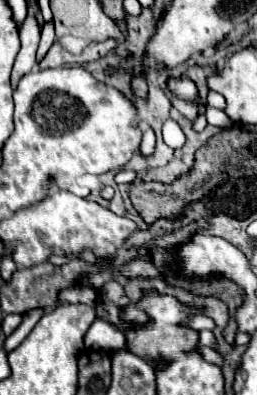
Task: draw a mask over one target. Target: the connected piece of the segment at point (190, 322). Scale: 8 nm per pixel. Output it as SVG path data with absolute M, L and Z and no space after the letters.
M202 315L194 316L188 319L184 325L197 331L203 329L213 330L215 328L214 321L209 317Z

